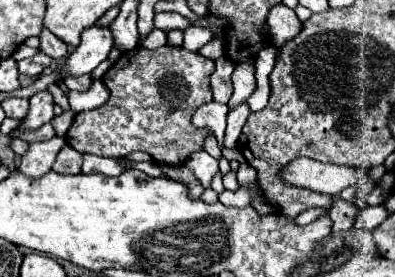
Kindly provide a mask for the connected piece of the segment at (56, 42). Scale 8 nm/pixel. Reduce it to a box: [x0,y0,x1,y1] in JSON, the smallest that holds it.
[39,27,69,59]

